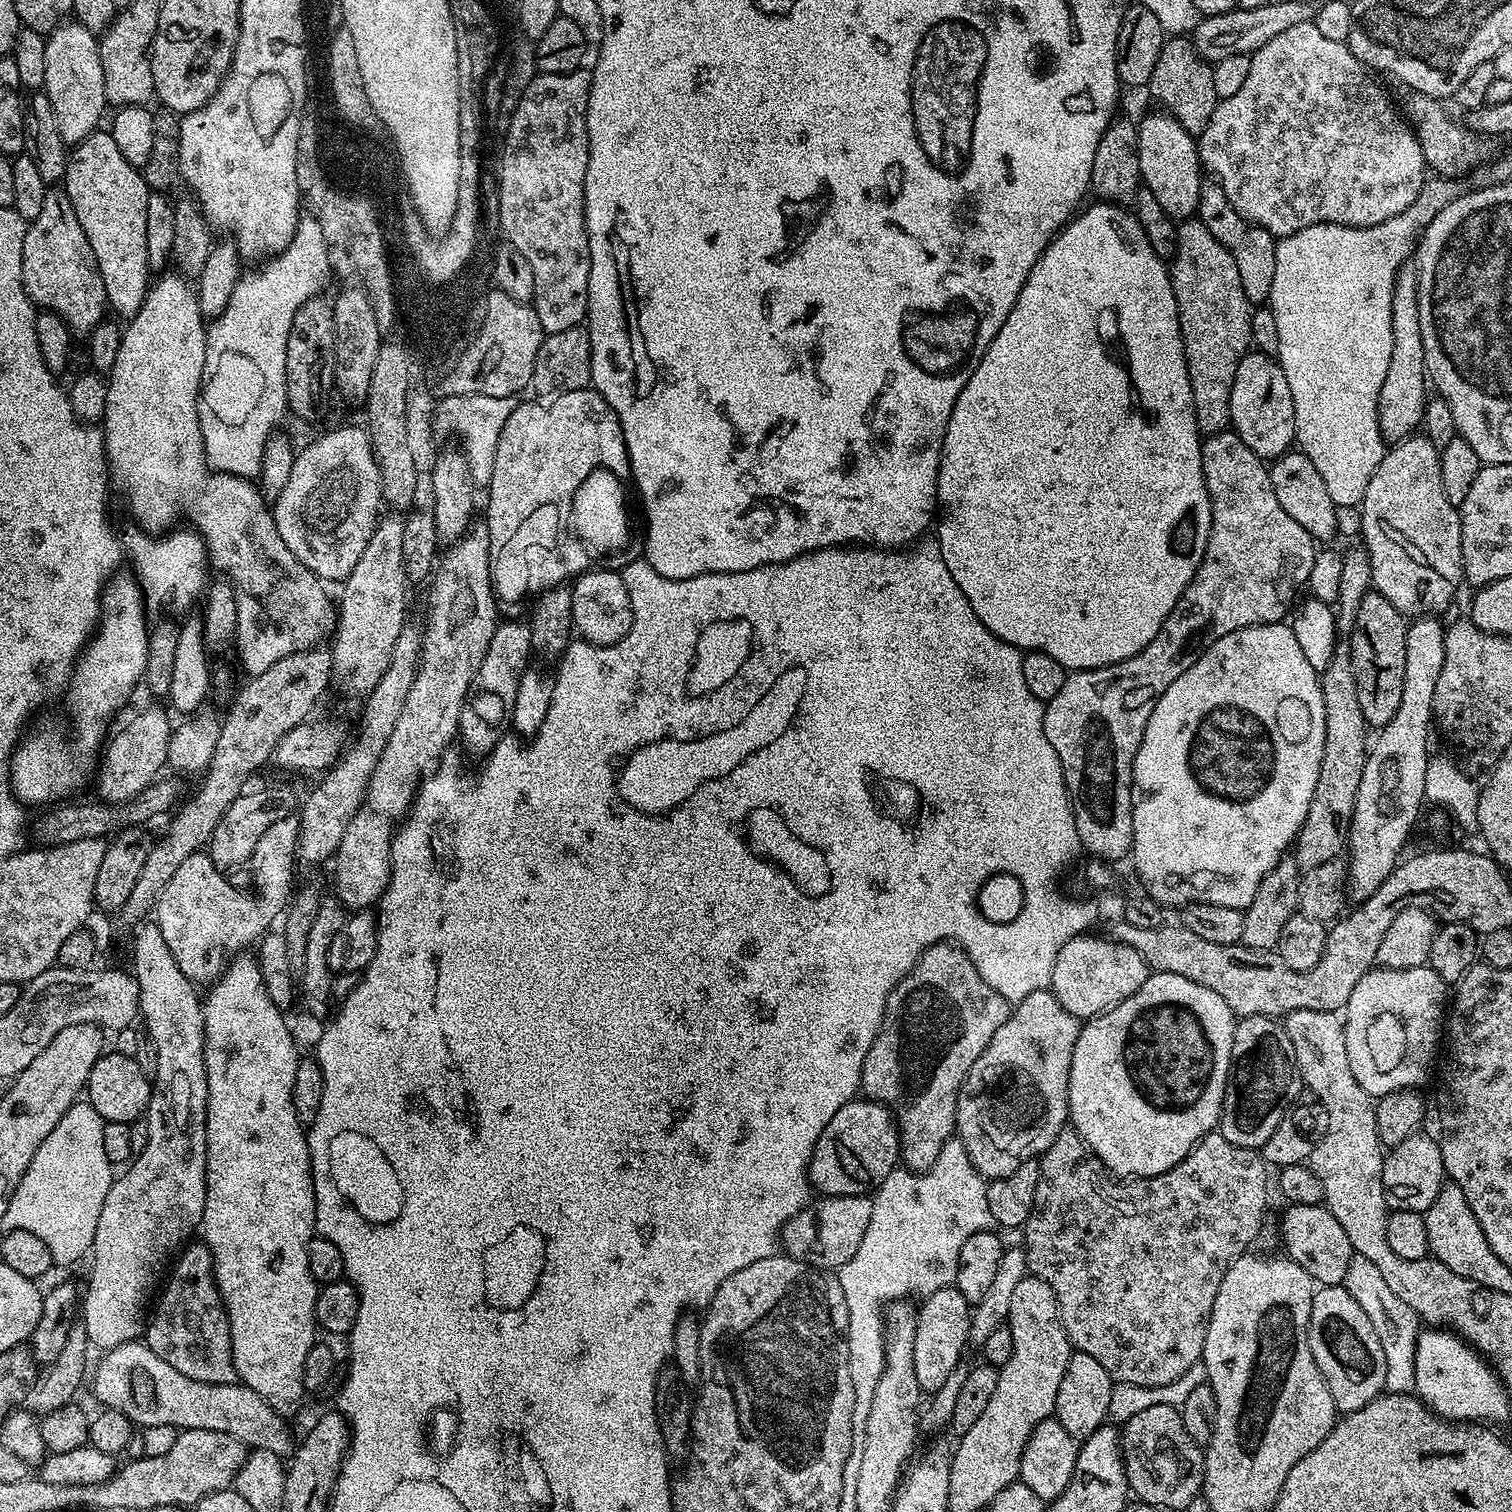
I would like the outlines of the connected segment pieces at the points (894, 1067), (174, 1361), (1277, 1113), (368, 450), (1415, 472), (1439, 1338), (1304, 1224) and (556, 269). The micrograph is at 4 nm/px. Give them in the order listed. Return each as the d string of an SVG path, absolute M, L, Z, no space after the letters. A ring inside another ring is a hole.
M951 942L935 944L927 948L918 958L916 965L898 981L884 1007L884 1020L880 1023L880 1029L872 1043L872 1049L866 1054L866 1062L862 1066L862 1074L860 1075L860 1087L867 1099L877 1104L883 1104L890 1109L896 1121L898 1156L903 1167L915 1173L926 1172L930 1166L934 1166L945 1142L953 1139L956 1132L956 1103L958 1102L960 1087L964 1085L964 1079L968 1077L968 1071L974 1066L974 1062L978 1062L982 1050L986 1050L986 1046L990 1046L990 1038L994 1038L998 1026L1002 1026L1002 1022L1006 1022L1009 1011L1009 1000L1002 998L1002 994L998 994L998 990L989 986L982 978L982 974L978 974L974 962L970 962L967 951L960 945Z
M203 1242L191 1244L175 1257L171 1265L172 1273L170 1268L168 1281L167 1276L163 1281L164 1293L161 1294L160 1301L159 1296L155 1301L156 1309L154 1304L146 1324L146 1343L150 1350L154 1350L154 1354L158 1354L158 1358L174 1366L178 1374L194 1378L194 1382L235 1384L237 1378L232 1343L228 1337L230 1322L216 1291L212 1255Z
M1271 1016L1237 1019L1224 1104L1220 1107L1218 1131L1222 1138L1234 1142L1234 1146L1263 1149L1270 1134L1278 1130L1278 1122L1282 1122L1284 1115L1297 1103L1299 1092L1302 1092L1300 1071L1283 1023Z
M363 427L336 428L296 452L290 478L286 478L286 486L282 486L282 494L278 494L271 510L286 550L321 580L343 582L350 570L358 566L358 558L362 558L362 550L366 550L366 542L370 542L370 534L374 534L383 499L380 464L367 431Z
M1413 434L1406 439L1393 443L1385 451L1382 462L1374 470L1370 478L1370 486L1366 486L1364 503L1359 505L1360 512L1360 532L1364 535L1362 546L1368 551L1370 558L1370 570L1372 571L1372 588L1381 592L1387 600L1401 612L1405 618L1419 618L1422 616L1431 616L1440 614L1440 611L1451 602L1459 590L1460 584L1464 580L1464 563L1462 562L1462 526L1460 525L1460 510L1457 505L1446 498L1446 489L1442 486L1442 466L1440 465L1440 448L1433 440L1428 439L1423 434Z
M1424 1330L1416 1338L1414 1350L1414 1389L1415 1395L1423 1400L1424 1405L1444 1420L1453 1422L1500 1422L1510 1414L1510 1394L1505 1390L1496 1375L1496 1369L1472 1347L1466 1340L1461 1340L1451 1330Z
M1288 1204L1285 1209L1284 1217L1280 1220L1280 1240L1284 1243L1283 1251L1288 1259L1298 1262L1298 1266L1302 1266L1302 1270L1306 1270L1317 1285L1343 1285L1354 1253L1350 1238L1346 1238L1346 1230L1342 1230L1338 1218L1334 1218L1334 1214L1330 1214L1323 1204Z
M583 67L573 72L540 72L524 88L504 136L504 153L500 156L500 232L530 262L534 274L534 294L530 301L542 322L544 333L579 328L588 315L590 282L590 246L584 217L584 183L588 165L588 131L586 106L590 94L591 71Z

